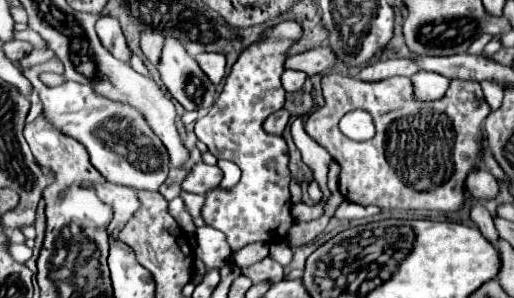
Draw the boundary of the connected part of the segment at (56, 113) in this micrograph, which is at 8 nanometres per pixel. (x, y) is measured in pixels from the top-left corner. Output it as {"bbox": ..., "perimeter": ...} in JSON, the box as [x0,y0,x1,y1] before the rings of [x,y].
{"bbox":[24,57,170,191],"perimeter":[[[54,57],[48,63],[24,71],[26,79],[40,95],[48,121],[62,129],[62,133],[74,137],[76,141],[82,141],[82,145],[88,149],[90,161],[106,177],[106,181],[116,185],[122,183],[134,189],[158,191],[158,187],[168,177],[170,163],[166,157],[166,147],[162,145],[162,141],[158,141],[158,137],[154,137],[154,131],[148,129],[144,117],[136,109],[130,109],[130,105],[106,101],[98,97],[98,93],[94,93],[94,89],[90,89],[88,85],[78,85],[76,81],[64,81],[58,87],[48,87],[40,81],[40,73],[44,71],[62,75],[64,67],[58,57]]]}

